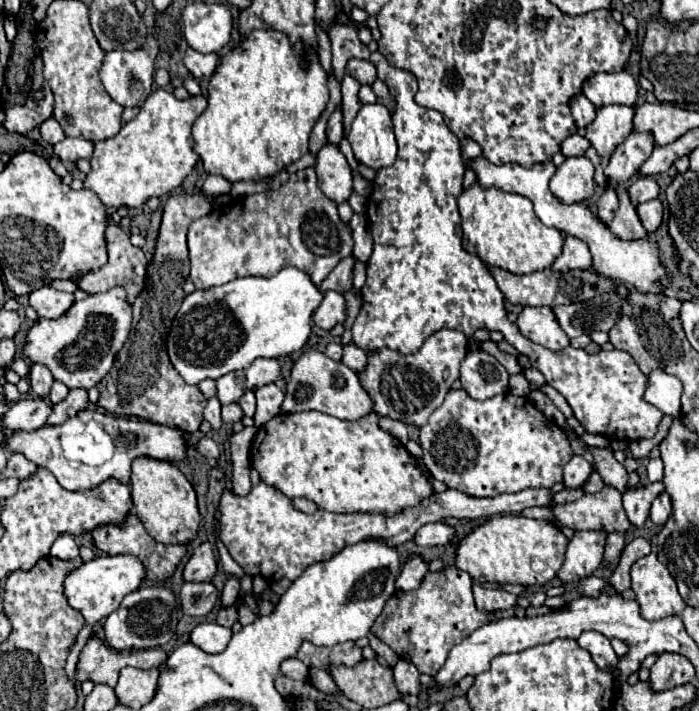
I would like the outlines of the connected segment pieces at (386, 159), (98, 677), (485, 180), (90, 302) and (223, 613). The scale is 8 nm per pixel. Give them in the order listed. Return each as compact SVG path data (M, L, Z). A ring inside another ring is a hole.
M363 104L347 136L357 162L379 170L391 166L397 158L391 114L383 104Z
M91 636L79 654L77 664L77 682L95 682L115 686L119 670L125 666L135 668L153 668L165 664L167 654L163 648L151 650L115 650L105 644L101 638Z
M475 158L469 160L469 166L477 172L479 184L483 188L497 186L503 192L515 192L521 196L527 196L535 204L535 214L539 220L547 226L553 226L565 234L573 234L589 244L589 250L593 254L593 268L597 274L613 280L613 282L623 282L629 286L635 286L639 292L653 292L653 294L663 294L665 286L663 282L669 278L667 276L667 266L661 262L659 256L659 244L649 240L649 238L637 238L637 240L621 240L617 238L605 222L601 222L587 204L575 202L575 204L563 204L553 196L549 190L549 181L556 172L557 167L552 161L535 164L533 168L525 168L521 164L489 164L485 158Z
M123 288L91 294L73 306L57 320L39 318L27 332L27 358L45 364L55 380L65 382L69 388L93 388L111 370L117 352L123 348L131 332L131 304Z
M227 606L227 608L221 608L221 610L219 610L219 614L217 614L217 624L231 628L235 622L237 622L237 608L235 608L235 606Z

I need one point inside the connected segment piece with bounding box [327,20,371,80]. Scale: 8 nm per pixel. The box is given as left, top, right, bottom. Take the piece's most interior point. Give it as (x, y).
(345, 45)

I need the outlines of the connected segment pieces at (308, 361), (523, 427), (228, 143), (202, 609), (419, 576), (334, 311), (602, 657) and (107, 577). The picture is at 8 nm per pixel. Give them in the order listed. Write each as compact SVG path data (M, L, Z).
M307 348L293 364L291 376L287 380L287 394L281 412L303 412L319 410L341 420L359 420L371 412L371 398L361 388L357 374L343 362L335 362L319 350Z
M449 390L445 402L421 428L419 446L423 448L423 462L435 480L475 498L493 498L525 488L551 488L563 480L563 466L573 456L567 434L555 422L547 420L529 398L513 396L509 390L483 402L473 400L465 390Z
M253 30L221 58L221 64L209 82L209 106L193 124L195 152L201 156L209 174L221 174L229 182L261 180L307 154L309 134L327 108L329 88L327 72L323 70L317 52L313 52L313 64L307 68L301 66L303 58L303 46L291 44L285 34L273 30Z
M185 582L181 588L181 606L189 616L205 616L219 602L213 582Z
M411 558L403 566L403 570L397 578L397 588L399 590L415 590L421 584L425 574L427 574L427 562L423 562L421 558Z
M325 292L323 302L319 308L313 312L313 322L323 328L331 330L335 324L345 322L345 298L339 292Z
M583 632L579 638L577 638L579 646L589 650L593 662L601 668L601 670L607 670L611 672L615 678L617 678L617 664L619 664L619 658L617 654L613 652L611 648L611 642L609 638L605 638L601 632Z
M119 554L119 556L101 556L93 558L91 562L85 562L81 568L73 570L65 578L65 596L69 604L83 614L87 624L95 624L103 618L107 618L111 612L119 608L119 602L133 590L141 586L145 580L145 566L137 556Z

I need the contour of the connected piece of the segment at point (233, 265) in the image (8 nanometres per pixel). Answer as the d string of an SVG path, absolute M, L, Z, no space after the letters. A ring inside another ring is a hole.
M313 168L289 178L279 190L261 192L251 196L235 198L229 206L215 210L199 220L193 220L187 234L189 242L189 260L191 260L191 280L197 290L207 290L213 286L221 286L239 276L275 276L285 266L295 266L305 270L315 284L337 266L337 262L345 256L351 256L353 238L349 226L339 218L337 206L319 190L317 176Z

